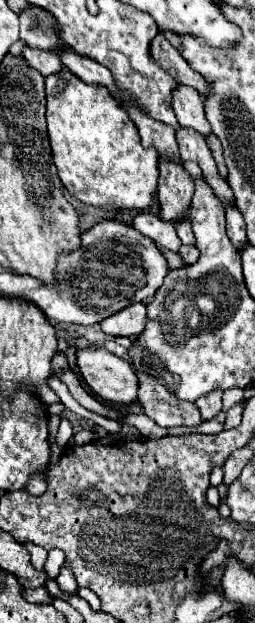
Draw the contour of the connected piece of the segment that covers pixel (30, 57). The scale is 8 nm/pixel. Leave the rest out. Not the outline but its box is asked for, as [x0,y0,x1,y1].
[22,48,62,76]

